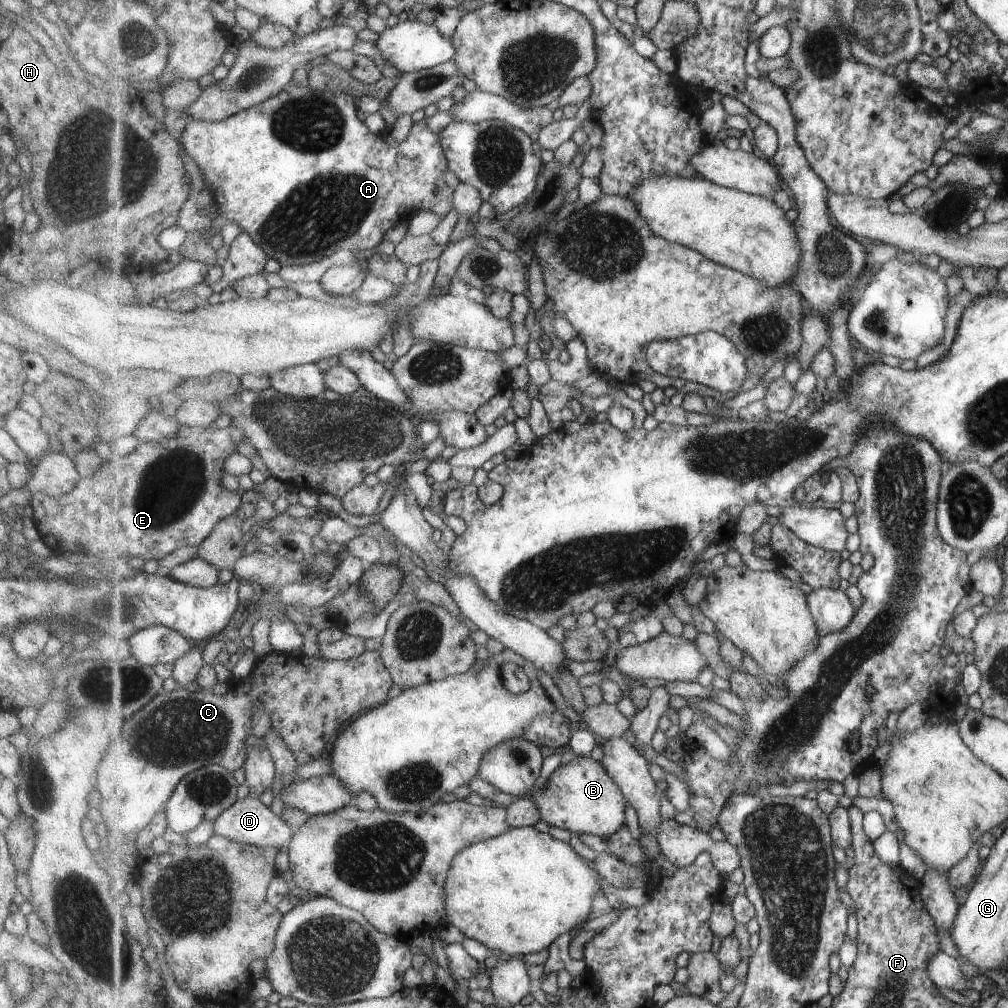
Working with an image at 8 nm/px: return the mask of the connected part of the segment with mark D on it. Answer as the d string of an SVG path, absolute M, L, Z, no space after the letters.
M246 796L238 800L231 808L228 808L213 822L213 833L233 840L233 842L255 845L258 847L273 847L289 849L293 840L295 828L291 827L283 818L275 814L268 806L265 806L259 798Z

